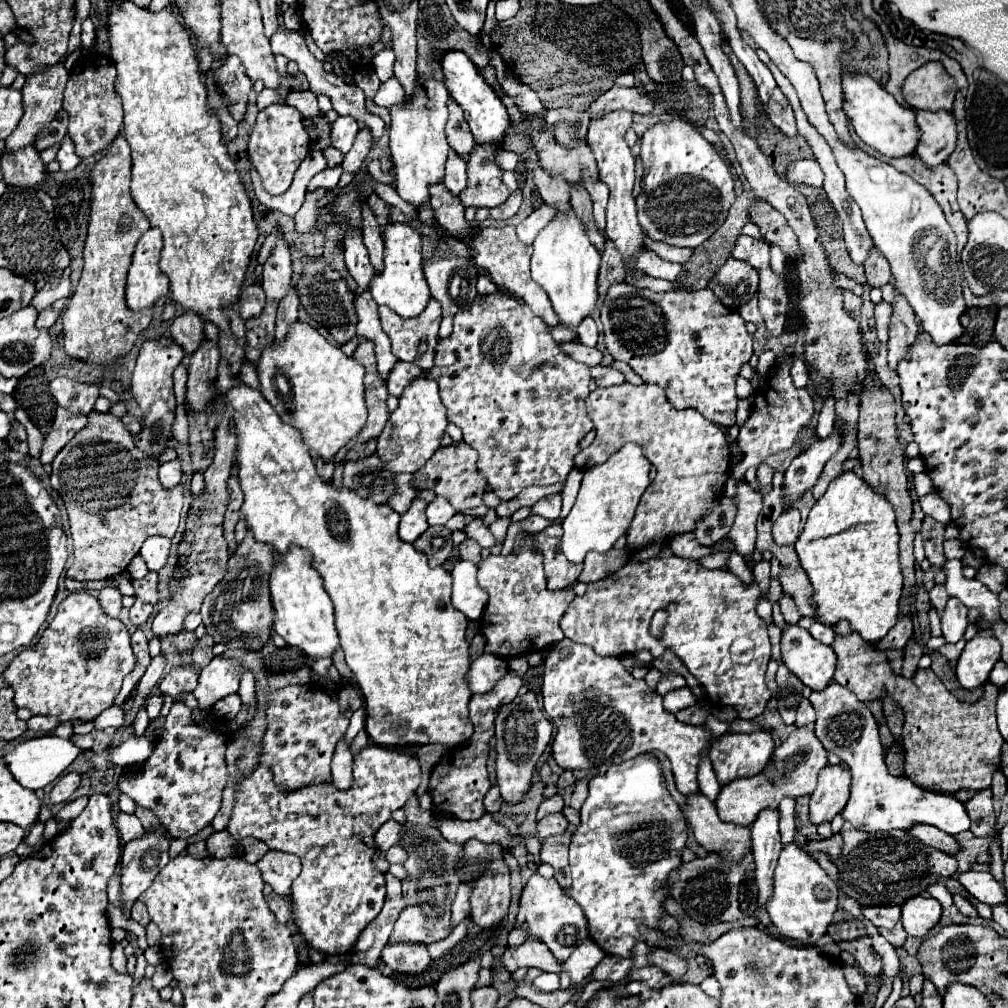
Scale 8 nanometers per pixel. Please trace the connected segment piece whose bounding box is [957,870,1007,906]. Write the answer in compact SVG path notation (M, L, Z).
M967 870L967 872L959 872L957 878L977 900L981 900L985 904L993 906L993 904L1001 904L1007 900L1001 884L989 872Z

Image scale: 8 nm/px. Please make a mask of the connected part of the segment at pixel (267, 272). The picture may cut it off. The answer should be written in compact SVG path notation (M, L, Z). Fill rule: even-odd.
M279 234L271 256L263 264L263 290L271 300L281 300L291 284L291 252L283 234Z

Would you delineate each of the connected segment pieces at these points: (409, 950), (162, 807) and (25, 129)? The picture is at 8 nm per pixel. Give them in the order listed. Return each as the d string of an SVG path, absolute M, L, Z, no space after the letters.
M387 944L381 958L393 972L401 974L419 974L431 964L427 948L421 944Z
M181 702L173 704L165 718L165 730L163 730L161 738L157 740L153 754L147 758L143 772L135 778L121 776L119 790L129 794L135 804L153 810L161 818L163 826L167 828L167 832L173 838L189 838L189 836L197 834L203 826L211 824L211 820L215 818L215 814L221 806L223 786L227 784L227 762L225 762L225 740L227 738L223 736L223 730L225 730L223 722L215 722L209 728L201 728L191 718L191 708L187 708Z
M57 62L57 64L51 64L51 66L41 66L35 74L29 74L27 80L25 80L25 86L21 88L21 94L23 94L23 108L25 108L25 114L21 116L15 132L9 134L9 138L5 140L5 146L7 148L21 148L21 146L27 146L27 144L33 144L37 132L47 126L55 114L61 110L61 102L63 102L63 90L65 90L65 84L69 80L69 72L65 68L63 62Z

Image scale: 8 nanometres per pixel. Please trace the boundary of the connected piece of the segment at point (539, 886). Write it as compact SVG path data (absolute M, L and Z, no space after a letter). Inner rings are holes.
M537 873L530 877L527 890L523 890L521 894L521 906L517 914L517 922L523 922L523 920L529 926L529 934L539 936L559 962L569 958L571 946L581 944L589 936L585 914L581 912L579 904L565 894L565 890L557 884L554 877L547 880Z

